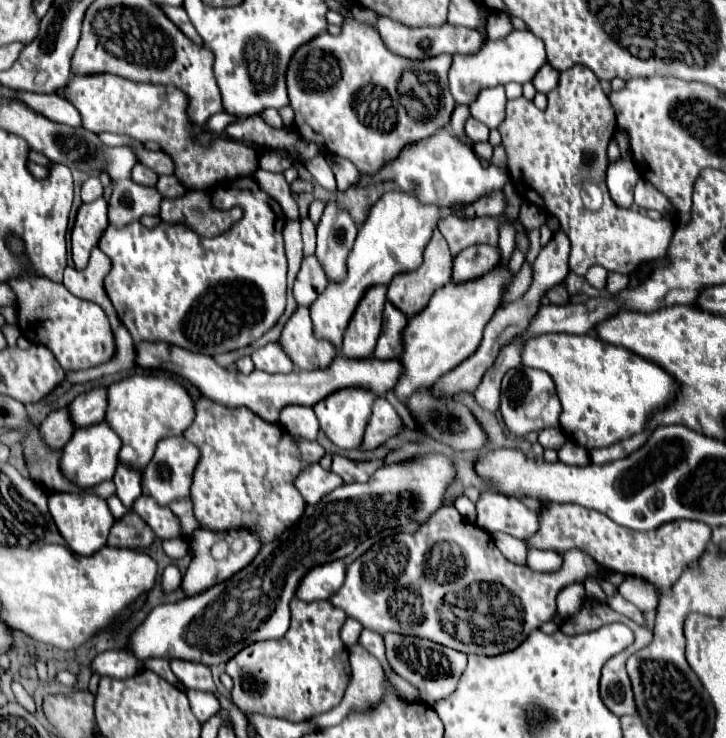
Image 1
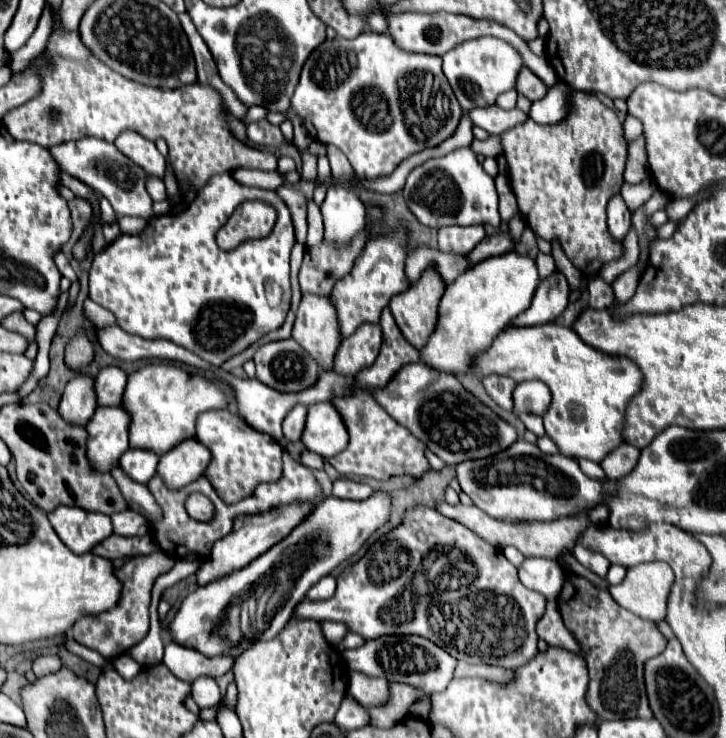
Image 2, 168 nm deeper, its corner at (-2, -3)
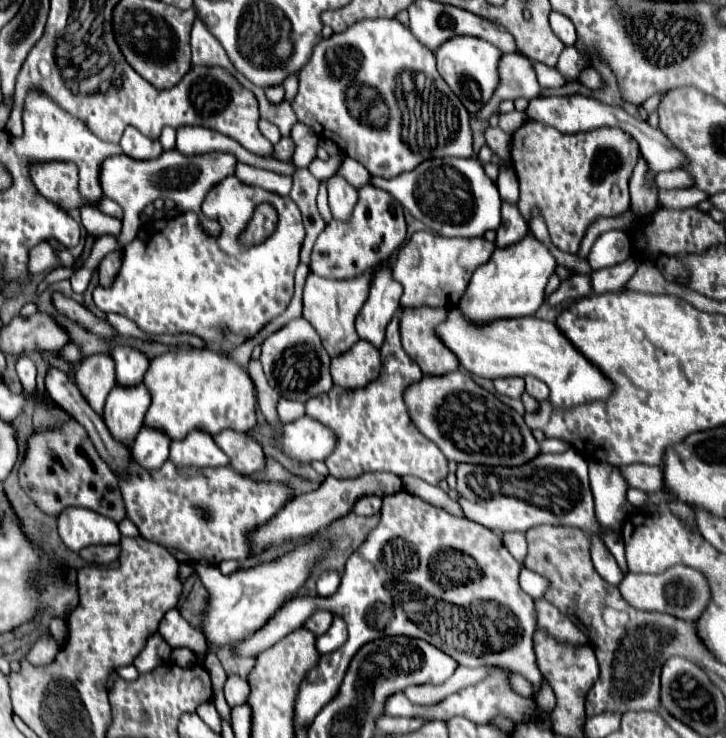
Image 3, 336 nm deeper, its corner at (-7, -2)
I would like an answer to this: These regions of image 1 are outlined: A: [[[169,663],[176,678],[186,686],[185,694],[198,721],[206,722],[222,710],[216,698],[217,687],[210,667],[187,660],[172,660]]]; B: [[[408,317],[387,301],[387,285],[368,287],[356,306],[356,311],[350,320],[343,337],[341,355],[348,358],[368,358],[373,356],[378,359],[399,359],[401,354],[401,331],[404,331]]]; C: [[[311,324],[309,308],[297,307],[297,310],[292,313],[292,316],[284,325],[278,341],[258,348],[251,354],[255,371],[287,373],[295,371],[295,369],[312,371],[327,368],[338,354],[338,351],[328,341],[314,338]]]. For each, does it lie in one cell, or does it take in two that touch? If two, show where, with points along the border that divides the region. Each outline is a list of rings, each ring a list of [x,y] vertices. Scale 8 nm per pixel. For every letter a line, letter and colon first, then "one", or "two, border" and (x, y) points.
A: two, border (186, 689), (195, 688), (215, 692)
B: two, border (387, 301), (383, 307), (380, 331), (372, 352), (373, 354)
C: two, border (278, 341), (279, 347), (295, 368)

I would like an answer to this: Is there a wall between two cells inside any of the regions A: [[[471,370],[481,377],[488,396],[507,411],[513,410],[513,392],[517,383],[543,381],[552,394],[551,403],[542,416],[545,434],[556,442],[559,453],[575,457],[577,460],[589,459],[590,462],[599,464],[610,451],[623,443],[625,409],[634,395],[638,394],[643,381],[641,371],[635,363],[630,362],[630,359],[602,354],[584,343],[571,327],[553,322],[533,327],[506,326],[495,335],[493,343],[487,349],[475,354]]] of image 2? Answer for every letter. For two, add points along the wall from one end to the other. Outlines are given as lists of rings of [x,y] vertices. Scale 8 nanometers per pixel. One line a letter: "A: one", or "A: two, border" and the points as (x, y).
A: two, border (481, 378), (488, 374), (501, 374), (507, 375), (517, 382)

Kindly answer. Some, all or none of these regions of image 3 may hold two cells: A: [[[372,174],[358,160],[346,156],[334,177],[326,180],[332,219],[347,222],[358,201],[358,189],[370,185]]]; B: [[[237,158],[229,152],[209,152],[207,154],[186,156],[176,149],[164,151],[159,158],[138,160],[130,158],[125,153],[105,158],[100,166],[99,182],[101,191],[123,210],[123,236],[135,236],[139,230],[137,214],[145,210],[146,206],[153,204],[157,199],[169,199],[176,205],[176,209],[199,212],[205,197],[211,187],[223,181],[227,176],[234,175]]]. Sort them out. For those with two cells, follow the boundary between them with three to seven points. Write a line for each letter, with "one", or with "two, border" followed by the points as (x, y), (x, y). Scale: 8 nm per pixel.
A: two, border (334, 176), (339, 175), (357, 189)
B: one

